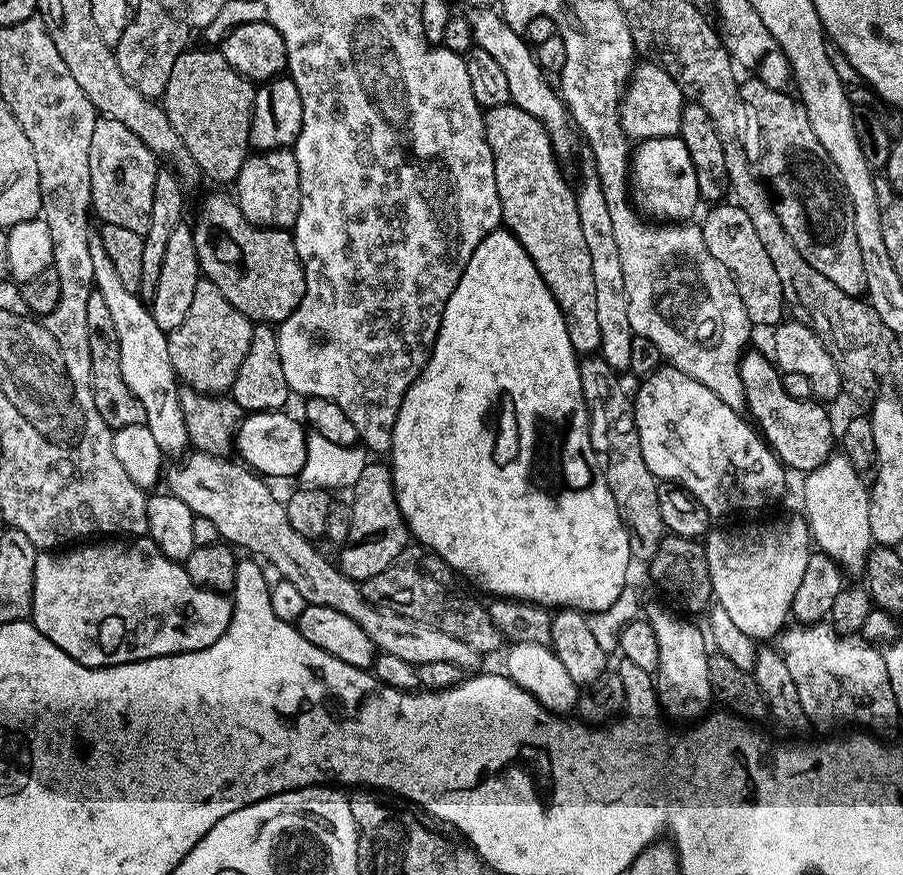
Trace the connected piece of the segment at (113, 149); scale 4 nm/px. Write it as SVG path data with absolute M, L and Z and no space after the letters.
M101 115L94 126L94 138L90 138L90 182L92 183L92 207L95 215L103 223L127 228L143 229L152 215L154 194L156 193L157 157L122 122Z

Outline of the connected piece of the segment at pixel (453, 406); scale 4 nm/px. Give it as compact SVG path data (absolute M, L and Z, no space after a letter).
M497 230L482 238L474 254L470 254L470 262L466 262L466 270L458 286L454 286L454 294L450 294L446 302L444 317L436 341L432 344L431 353L405 390L400 409L396 411L390 449L390 488L393 493L396 491L400 516L408 523L413 538L422 547L429 548L442 563L449 564L458 575L480 584L482 591L489 592L490 595L496 596L495 598L515 598L517 601L533 606L540 605L549 610L573 608L583 614L591 614L614 605L624 586L629 583L628 563L633 563L634 546L614 502L614 494L610 494L610 486L606 486L603 475L594 471L586 455L592 451L588 408L582 398L578 353L572 348L568 325L564 313L560 311L558 302L538 274L534 262L512 233Z

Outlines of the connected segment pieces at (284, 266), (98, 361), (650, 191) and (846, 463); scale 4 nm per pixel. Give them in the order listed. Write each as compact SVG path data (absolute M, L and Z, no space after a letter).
M222 196L205 202L201 216L195 221L196 239L208 234L208 224L212 220L228 220L232 223L232 239L240 248L241 282L238 282L240 294L235 299L235 308L244 313L249 320L265 320L268 326L279 326L286 318L296 312L306 290L304 267L298 258L295 239L284 230L265 230L255 228L242 214L235 199L227 200Z
M93 291L90 306L86 308L86 326L89 328L90 386L98 413L102 414L103 421L113 430L146 424L146 410L142 410L142 402L134 398L130 386L126 386L126 378L122 378L120 335L114 326L110 306L106 306L102 294L98 291Z
M649 136L641 139L640 144L630 156L630 184L636 187L640 195L640 204L652 216L660 220L678 220L674 222L688 222L696 212L696 203L702 200L698 190L698 178L694 170L694 162L690 162L690 150L680 141L679 136Z
M833 454L822 466L813 472L807 473L805 489L810 490L816 498L826 492L826 502L830 504L830 532L822 540L815 540L815 545L836 564L839 564L845 573L863 573L868 566L868 555L872 553L874 541L870 534L870 510L868 506L869 489L862 481L861 473L850 462L850 458L843 454Z

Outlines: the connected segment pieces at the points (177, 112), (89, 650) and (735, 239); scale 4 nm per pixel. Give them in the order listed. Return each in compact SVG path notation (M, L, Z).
M181 51L170 70L162 97L170 126L178 130L178 138L190 150L197 169L220 184L231 185L249 163L248 139L256 93L253 81L239 76L219 51Z
M136 538L131 543L120 542L124 544L96 543L100 542L67 550L44 550L36 557L35 602L30 619L54 646L87 668L109 668L115 664L197 652L222 638L232 617L231 599L218 599L215 593L195 584L183 563L162 554L153 540Z
M728 202L728 204L720 204L712 212L712 217L705 220L702 231L704 233L704 244L710 250L710 254L714 254L714 258L720 263L721 267L725 268L727 272L732 275L734 286L738 290L738 294L742 298L742 302L746 306L746 314L753 325L760 326L760 324L769 324L775 326L785 319L784 313L784 292L786 296L786 286L782 282L782 278L778 278L778 270L774 270L774 262L770 262L770 254L766 254L766 246L762 246L762 238L758 238L758 230L754 230L754 222L750 222L750 214L746 214L746 210L742 210L735 202Z

